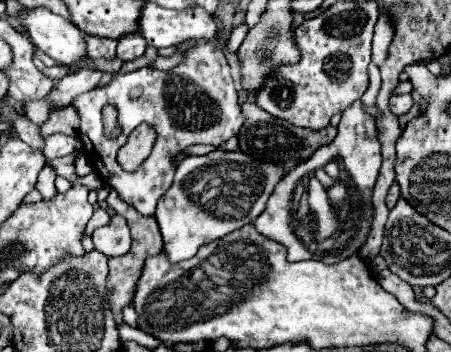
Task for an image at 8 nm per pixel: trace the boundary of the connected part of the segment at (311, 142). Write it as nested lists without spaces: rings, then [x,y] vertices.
[[[244,104],[242,114],[246,116],[246,122],[238,132],[238,140],[240,140],[238,148],[258,160],[270,160],[274,164],[282,164],[286,174],[294,170],[300,162],[308,160],[320,146],[332,142],[334,138],[334,126],[326,126],[324,130],[298,128],[294,124],[286,124],[286,120],[274,120],[270,114],[262,112],[262,108],[258,108],[256,104]]]

